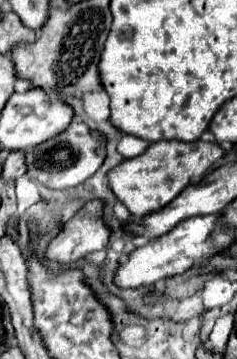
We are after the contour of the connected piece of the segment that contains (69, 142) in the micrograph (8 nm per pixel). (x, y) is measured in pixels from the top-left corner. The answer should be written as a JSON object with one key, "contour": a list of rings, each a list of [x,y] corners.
{"contour":[[[73,121],[63,133],[25,153],[27,175],[49,189],[69,189],[87,181],[105,159],[105,137],[89,129],[83,121]]]}

